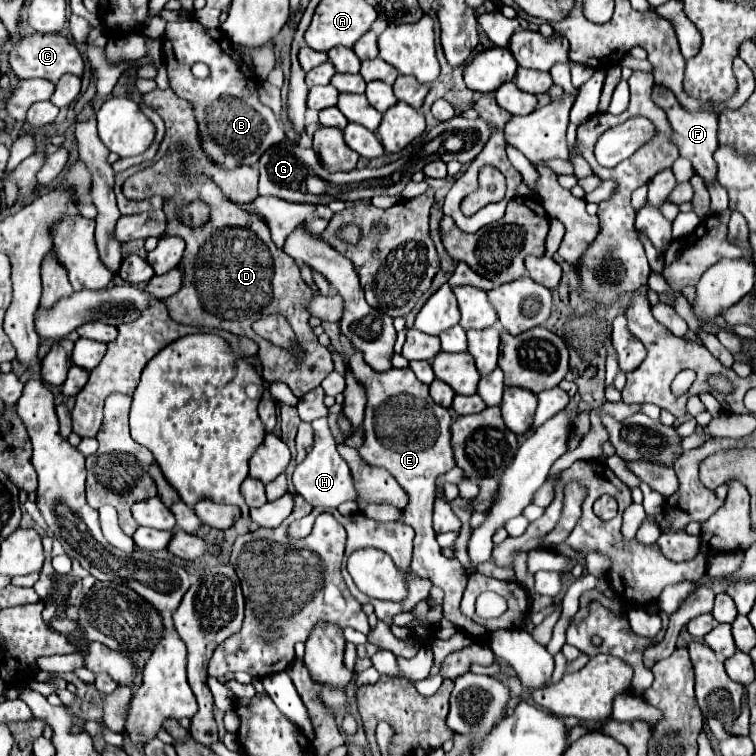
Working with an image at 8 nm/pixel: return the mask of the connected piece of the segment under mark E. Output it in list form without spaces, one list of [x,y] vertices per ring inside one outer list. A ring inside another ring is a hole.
[[[358,351],[350,357],[350,371],[354,373],[356,381],[366,389],[366,417],[364,417],[364,431],[366,441],[358,449],[362,459],[368,465],[378,465],[390,471],[390,475],[404,487],[410,495],[410,503],[404,509],[404,523],[414,527],[414,557],[410,565],[410,573],[422,579],[432,581],[436,587],[444,591],[444,619],[454,623],[460,631],[468,633],[476,641],[488,639],[488,629],[484,625],[474,623],[472,619],[464,617],[460,611],[460,595],[464,593],[468,575],[466,569],[460,565],[458,559],[446,559],[440,553],[440,545],[436,543],[434,529],[432,529],[432,503],[436,497],[436,479],[438,475],[448,473],[454,463],[454,451],[450,447],[450,413],[432,401],[428,393],[428,385],[420,383],[416,375],[406,369],[390,369],[384,373],[372,371],[368,363],[364,363]]]

